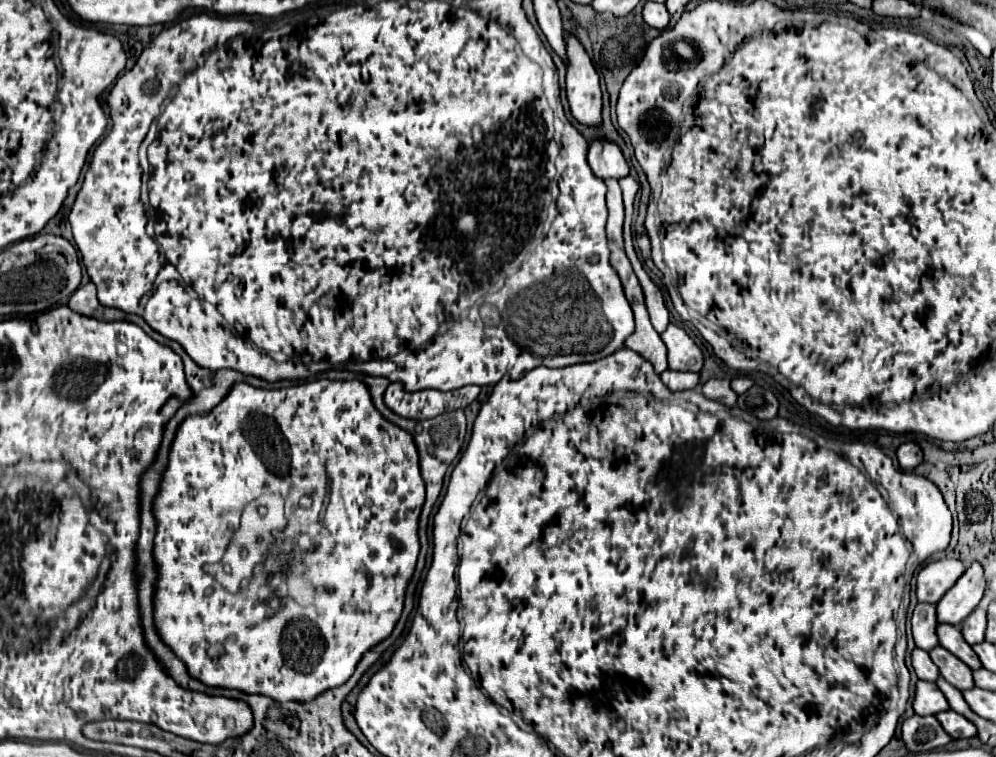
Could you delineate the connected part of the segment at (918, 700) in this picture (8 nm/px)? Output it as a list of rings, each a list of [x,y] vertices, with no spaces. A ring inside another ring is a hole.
[[[928,681],[916,683],[912,707],[914,707],[916,715],[938,715],[938,713],[950,709],[942,691],[934,683],[928,683]]]

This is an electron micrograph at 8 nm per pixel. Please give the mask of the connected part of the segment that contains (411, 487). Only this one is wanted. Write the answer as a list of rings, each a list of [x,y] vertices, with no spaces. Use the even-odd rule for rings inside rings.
[[[320,379],[320,381],[308,381],[308,383],[302,383],[302,385],[294,385],[294,387],[288,387],[288,389],[270,389],[270,391],[268,391],[268,389],[256,389],[256,387],[250,387],[250,385],[248,385],[248,383],[236,383],[236,385],[234,385],[234,387],[232,387],[232,391],[230,391],[230,393],[228,393],[228,399],[224,399],[224,401],[222,401],[222,403],[220,403],[220,405],[218,405],[218,407],[216,407],[216,409],[212,409],[212,413],[208,413],[208,415],[204,415],[204,417],[188,417],[188,419],[186,419],[186,421],[184,421],[184,423],[182,423],[182,427],[180,427],[180,429],[178,429],[178,433],[176,433],[176,439],[174,439],[174,443],[172,443],[172,449],[170,449],[170,465],[168,465],[168,469],[166,469],[166,473],[164,473],[164,481],[162,481],[162,485],[160,485],[160,489],[159,489],[159,492],[158,492],[158,495],[157,495],[157,496],[156,496],[156,497],[158,497],[158,498],[156,498],[156,499],[155,499],[155,501],[154,501],[154,507],[153,507],[153,514],[154,514],[154,517],[155,517],[155,519],[156,519],[156,523],[157,523],[157,527],[156,527],[156,539],[154,539],[154,541],[156,541],[156,543],[154,543],[154,557],[156,557],[156,563],[158,563],[158,569],[160,569],[160,579],[158,579],[158,585],[156,585],[156,627],[158,627],[158,633],[160,633],[160,637],[162,637],[162,641],[166,641],[166,645],[170,645],[170,647],[172,647],[172,651],[174,651],[174,653],[176,653],[176,655],[178,655],[178,657],[180,657],[180,659],[182,659],[182,661],[184,661],[184,663],[186,663],[186,667],[188,667],[188,671],[190,671],[190,673],[192,673],[192,677],[194,677],[194,679],[198,679],[198,681],[202,681],[202,683],[206,683],[206,685],[212,685],[212,687],[228,687],[228,689],[238,689],[238,691],[244,691],[244,693],[260,693],[260,695],[268,695],[268,697],[272,697],[272,699],[274,699],[274,701],[280,701],[280,703],[288,703],[288,701],[310,701],[310,699],[312,699],[312,697],[316,697],[316,695],[320,695],[320,693],[322,693],[322,691],[326,691],[326,689],[332,689],[332,687],[336,687],[336,685],[342,685],[342,683],[344,683],[344,681],[348,681],[348,677],[350,677],[350,675],[352,675],[352,669],[354,669],[354,667],[356,667],[356,661],[360,661],[360,657],[362,657],[362,653],[366,653],[366,651],[368,651],[368,649],[372,649],[372,645],[376,645],[376,643],[380,643],[380,641],[382,641],[382,639],[384,639],[384,637],[388,637],[388,635],[390,635],[390,633],[392,633],[392,629],[394,629],[394,625],[396,625],[396,621],[398,621],[398,619],[400,619],[400,615],[402,615],[402,605],[404,605],[404,591],[406,591],[406,585],[408,585],[408,581],[410,581],[410,577],[412,577],[412,573],[414,573],[414,567],[416,567],[416,557],[418,557],[418,551],[420,551],[420,543],[418,543],[418,517],[420,517],[420,509],[422,509],[422,505],[424,505],[424,502],[425,502],[425,497],[426,497],[426,490],[425,490],[425,483],[424,483],[424,479],[422,479],[422,477],[420,477],[420,465],[418,465],[418,453],[416,453],[416,445],[412,445],[412,439],[410,439],[410,437],[408,437],[408,433],[404,433],[404,429],[400,429],[400,427],[396,427],[396,425],[392,425],[392,423],[390,423],[390,421],[384,421],[384,417],[380,417],[380,413],[376,413],[376,407],[374,407],[374,405],[372,405],[372,399],[370,399],[370,397],[368,397],[368,389],[364,389],[364,383],[362,383],[362,381],[358,381],[358,379],[354,379],[354,381],[328,381],[328,379]],[[288,405],[296,405],[296,413],[294,413],[294,415],[288,415]],[[272,491],[278,491],[278,493],[280,493],[280,495],[282,495],[282,497],[284,497],[284,501],[286,501],[286,519],[288,519],[288,523],[286,523],[286,527],[284,527],[284,529],[282,529],[282,531],[278,531],[278,533],[280,533],[280,541],[288,541],[288,543],[290,543],[290,545],[292,545],[292,549],[290,549],[290,555],[292,555],[292,559],[290,559],[290,567],[288,567],[288,571],[284,571],[284,573],[282,573],[282,577],[284,577],[284,579],[286,579],[286,581],[290,581],[290,579],[304,579],[304,581],[308,581],[308,583],[310,583],[310,585],[312,585],[312,599],[310,599],[310,601],[308,601],[308,603],[298,603],[298,601],[296,601],[296,599],[292,599],[292,597],[286,597],[286,599],[282,599],[282,601],[278,601],[278,603],[276,603],[276,605],[274,605],[274,603],[270,603],[270,601],[268,601],[268,597],[270,597],[270,599],[276,599],[276,597],[272,597],[272,593],[270,593],[270,591],[268,591],[268,589],[266,589],[266,583],[264,583],[264,569],[258,569],[258,573],[256,573],[256,575],[254,575],[254,577],[252,577],[252,579],[250,579],[250,581],[248,581],[248,583],[240,583],[240,591],[238,591],[238,593],[230,593],[230,591],[228,591],[228,589],[226,589],[226,587],[222,587],[222,585],[220,585],[220,583],[218,583],[218,579],[216,579],[216,577],[214,577],[214,575],[210,575],[210,565],[218,565],[218,563],[222,563],[222,557],[224,557],[224,553],[226,553],[226,549],[228,549],[228,545],[230,545],[230,541],[232,541],[232,533],[234,533],[234,531],[236,531],[236,529],[238,529],[238,525],[240,525],[240,515],[242,515],[242,509],[244,509],[244,507],[246,507],[246,505],[248,505],[248,503],[250,503],[250,501],[254,501],[254,499],[258,499],[258,498],[259,498],[259,497],[260,497],[260,496],[261,496],[261,495],[264,495],[264,493],[272,493]],[[302,495],[310,495],[310,497],[312,497],[312,507],[310,507],[310,509],[308,509],[308,511],[306,511],[306,513],[308,513],[308,515],[304,515],[304,511],[302,511],[302,513],[300,513],[300,511],[298,511],[298,499],[300,499],[300,497],[302,497]],[[298,539],[310,539],[310,543],[308,543],[308,547],[300,547],[300,545],[298,545]],[[262,601],[268,601],[268,609],[270,609],[270,611],[268,611],[268,613],[270,613],[270,615],[268,615],[268,617],[264,617],[264,619],[258,619],[258,621],[254,621],[254,605],[256,605],[256,607],[258,607],[258,605],[260,605],[260,607],[262,607]]]

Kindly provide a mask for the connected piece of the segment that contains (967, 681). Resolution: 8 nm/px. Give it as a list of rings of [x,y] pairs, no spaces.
[[[934,647],[930,651],[930,657],[934,661],[934,665],[940,669],[940,675],[950,681],[956,689],[964,691],[964,689],[972,689],[974,681],[972,681],[972,669],[962,663],[958,657],[954,657],[950,651],[946,651],[944,647]]]

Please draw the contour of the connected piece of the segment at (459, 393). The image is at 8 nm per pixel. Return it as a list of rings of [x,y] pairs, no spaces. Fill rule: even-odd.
[[[390,383],[384,393],[384,403],[400,417],[422,421],[422,419],[432,419],[446,411],[464,409],[478,397],[478,393],[480,387],[476,385],[460,387],[452,393],[444,393],[436,389],[408,393],[402,383]]]

